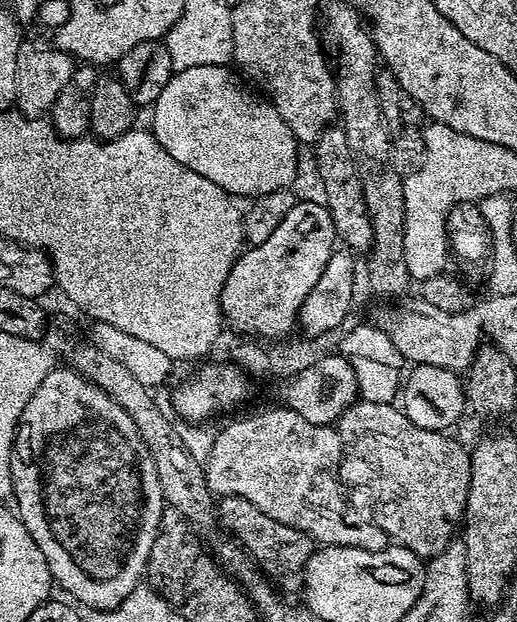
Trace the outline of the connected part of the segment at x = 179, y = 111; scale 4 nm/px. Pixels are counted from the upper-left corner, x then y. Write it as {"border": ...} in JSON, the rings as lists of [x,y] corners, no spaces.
{"border":[[[214,64],[176,71],[153,105],[153,131],[157,142],[161,142],[161,146],[165,146],[165,150],[169,150],[181,166],[189,166],[189,170],[201,174],[201,178],[209,178],[209,182],[221,186],[221,190],[236,198],[258,198],[270,192],[290,189],[299,172],[300,141],[270,99],[264,98],[258,91],[250,92],[243,85],[244,77],[231,70],[222,64]]]}

